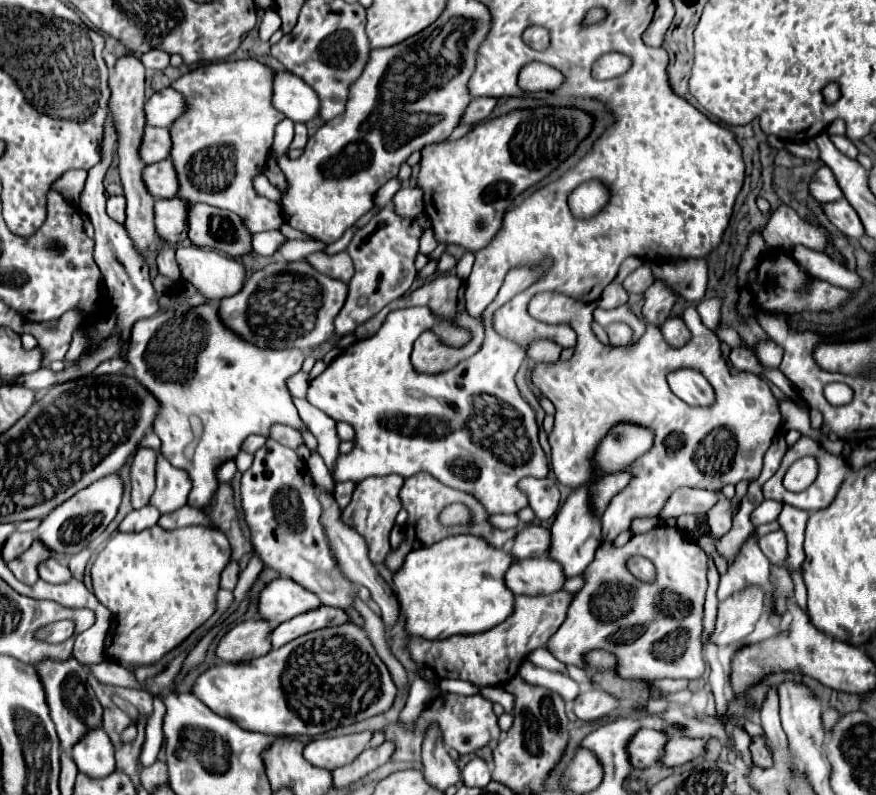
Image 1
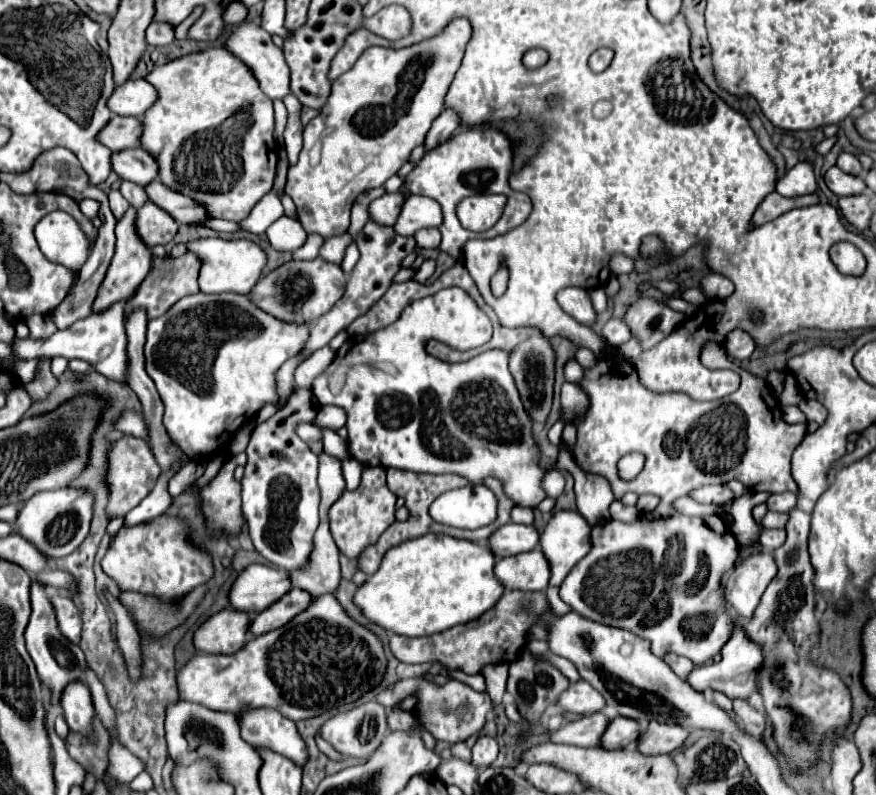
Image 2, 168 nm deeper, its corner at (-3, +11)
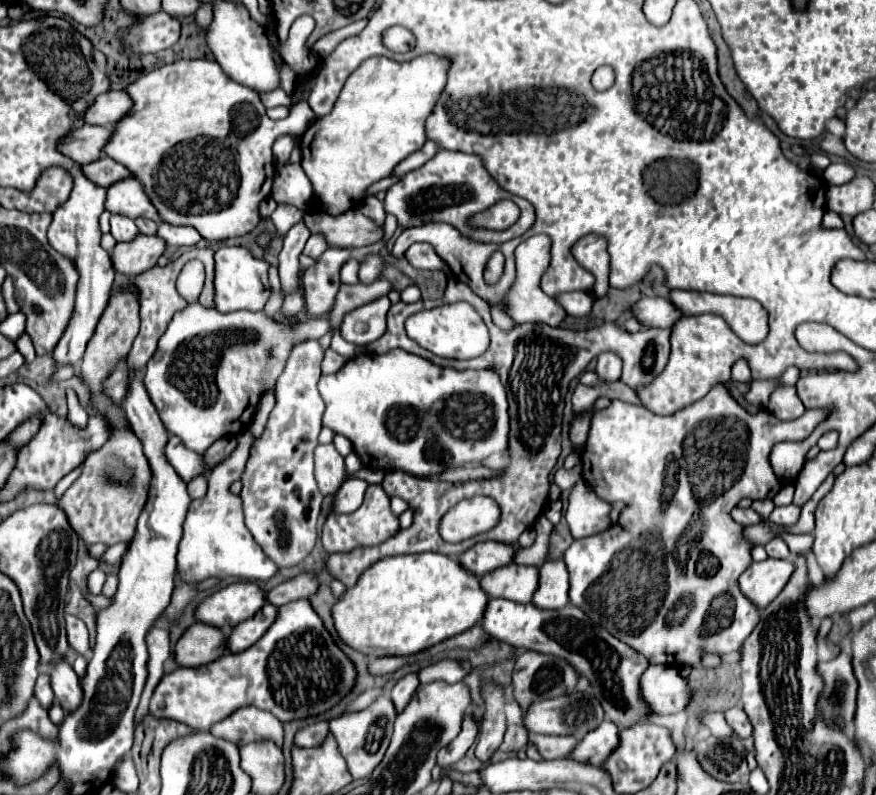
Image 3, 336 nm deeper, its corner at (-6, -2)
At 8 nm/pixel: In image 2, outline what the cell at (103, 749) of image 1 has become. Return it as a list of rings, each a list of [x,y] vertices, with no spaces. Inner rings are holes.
[[[70,681],[60,697],[60,707],[64,711],[64,717],[68,721],[68,727],[78,733],[90,733],[92,717],[94,717],[94,705],[90,697],[90,689],[82,681]]]

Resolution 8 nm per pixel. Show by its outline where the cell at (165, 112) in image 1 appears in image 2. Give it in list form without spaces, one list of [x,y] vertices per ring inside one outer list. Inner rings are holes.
[[[128,79],[112,91],[106,105],[116,115],[140,117],[154,103],[154,97],[158,95],[154,95],[154,89],[150,89],[144,79]]]

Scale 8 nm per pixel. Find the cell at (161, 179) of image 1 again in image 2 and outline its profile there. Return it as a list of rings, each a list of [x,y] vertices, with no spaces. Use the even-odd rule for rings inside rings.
[[[142,147],[112,153],[110,165],[122,181],[146,185],[146,181],[154,181],[158,177],[158,165],[154,157],[150,157],[150,153],[146,153]]]

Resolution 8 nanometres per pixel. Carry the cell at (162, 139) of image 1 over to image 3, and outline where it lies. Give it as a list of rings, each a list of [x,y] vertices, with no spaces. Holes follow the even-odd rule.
[[[85,124],[83,128],[73,130],[67,138],[63,138],[59,150],[79,164],[95,162],[99,156],[103,156],[101,150],[105,148],[109,136],[113,136],[113,128]]]

